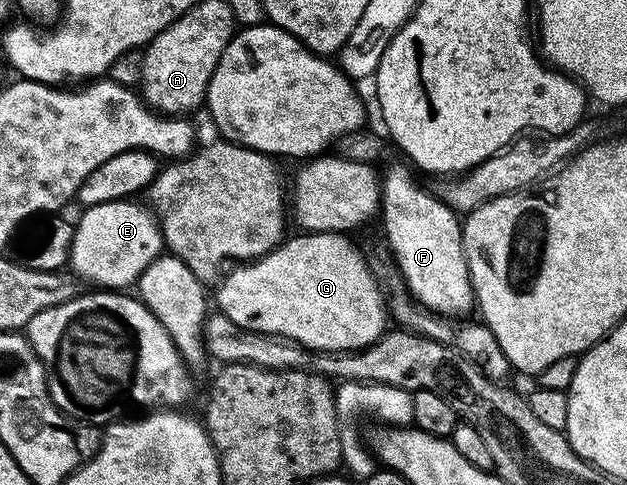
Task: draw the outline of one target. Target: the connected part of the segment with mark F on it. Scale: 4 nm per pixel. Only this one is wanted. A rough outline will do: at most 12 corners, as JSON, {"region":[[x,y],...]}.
{"region":[[406,163],[381,221],[402,283],[440,318],[476,307],[460,213]]}

